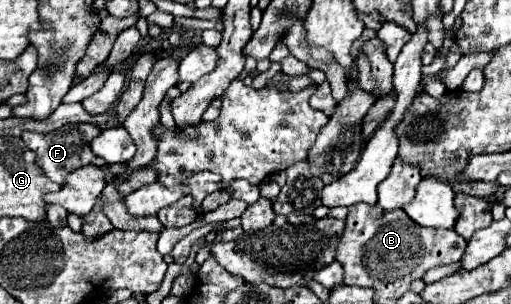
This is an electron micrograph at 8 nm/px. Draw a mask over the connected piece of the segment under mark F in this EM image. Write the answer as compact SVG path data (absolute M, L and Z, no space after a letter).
M76 123L76 125L66 125L64 129L58 129L54 133L22 133L22 141L26 143L28 149L32 149L36 153L36 165L44 171L44 175L48 179L52 179L54 183L62 185L66 181L66 177L70 175L70 171L78 169L78 167L86 167L88 163L94 163L96 155L90 149L90 141L94 137L98 137L100 127L90 125L90 123Z

